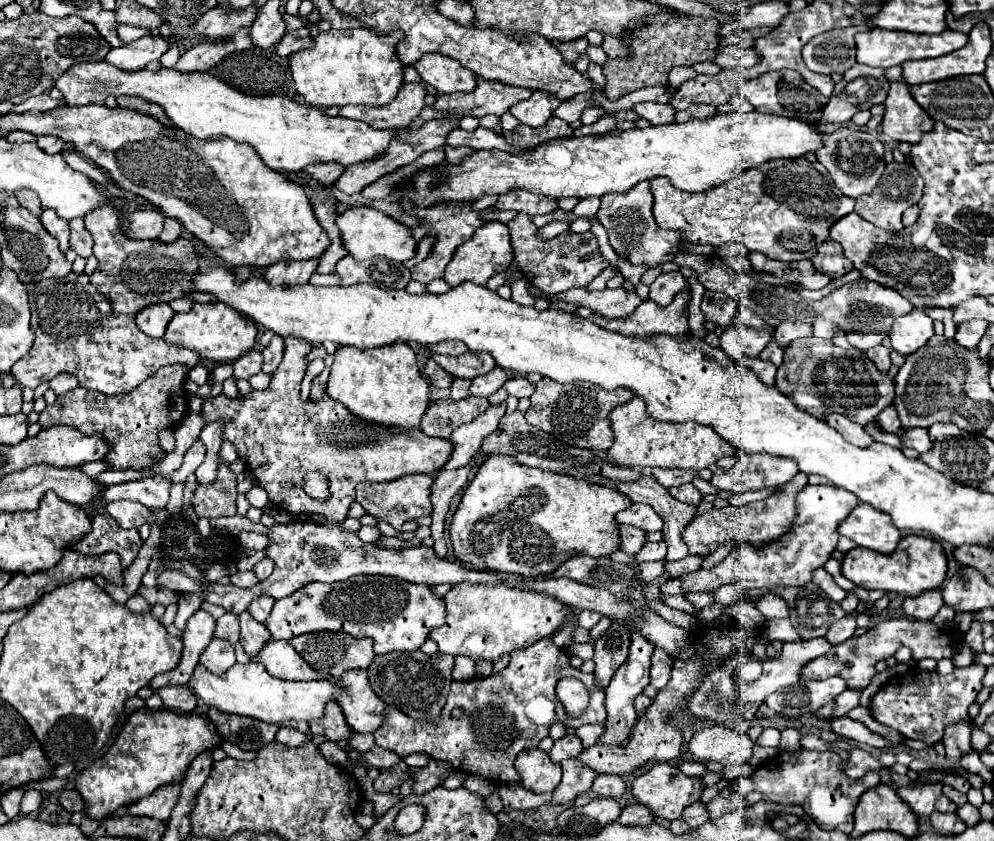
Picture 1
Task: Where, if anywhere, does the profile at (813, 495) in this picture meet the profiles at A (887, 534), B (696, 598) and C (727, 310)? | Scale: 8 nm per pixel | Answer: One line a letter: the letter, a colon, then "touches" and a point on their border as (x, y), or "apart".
A: touches (844, 520)
B: touches (698, 591)
C: apart

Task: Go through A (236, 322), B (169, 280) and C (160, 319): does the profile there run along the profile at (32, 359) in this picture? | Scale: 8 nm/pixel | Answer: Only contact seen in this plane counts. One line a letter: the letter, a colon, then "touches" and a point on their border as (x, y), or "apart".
A: touches (183, 347)
B: touches (108, 298)
C: touches (143, 331)

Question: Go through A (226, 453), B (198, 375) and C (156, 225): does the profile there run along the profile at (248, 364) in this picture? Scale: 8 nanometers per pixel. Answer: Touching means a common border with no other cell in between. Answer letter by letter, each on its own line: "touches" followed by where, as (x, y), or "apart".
A: apart
B: apart
C: apart

